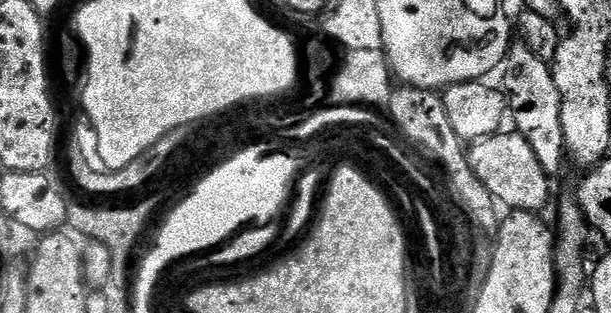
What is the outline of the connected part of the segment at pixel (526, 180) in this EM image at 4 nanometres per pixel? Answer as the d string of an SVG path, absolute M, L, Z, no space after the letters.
M499 131L473 142L467 148L466 158L472 171L476 171L476 179L488 187L499 206L507 205L507 210L520 213L538 213L550 201L551 174L546 173L540 159L536 159L532 143L517 131L509 132Z

